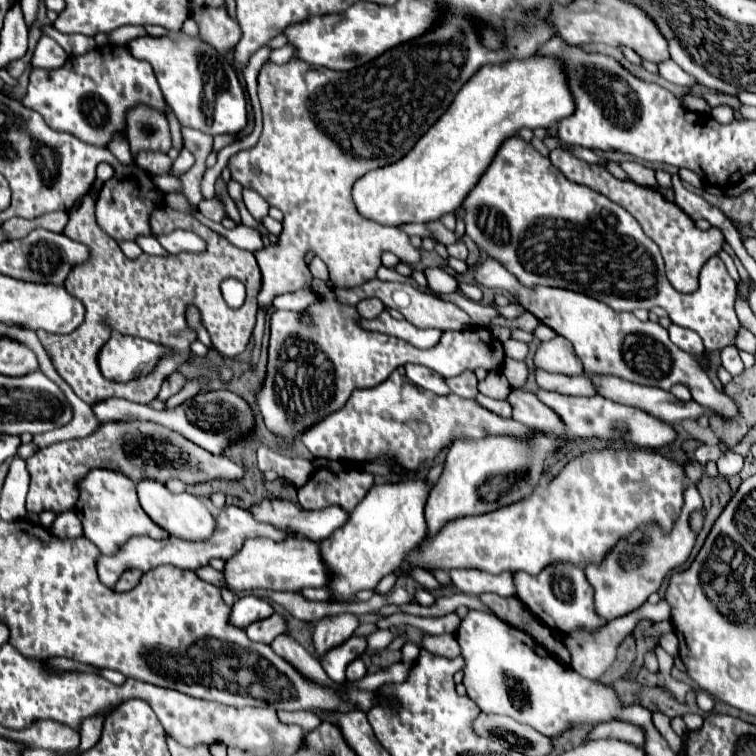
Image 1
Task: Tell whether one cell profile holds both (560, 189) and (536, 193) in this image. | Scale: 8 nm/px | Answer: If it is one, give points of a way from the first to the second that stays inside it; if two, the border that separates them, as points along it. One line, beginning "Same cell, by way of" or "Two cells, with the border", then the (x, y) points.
Same cell, by way of (549, 195)

